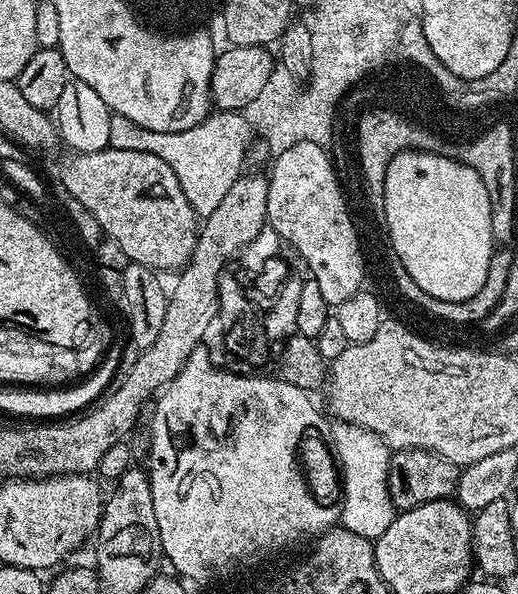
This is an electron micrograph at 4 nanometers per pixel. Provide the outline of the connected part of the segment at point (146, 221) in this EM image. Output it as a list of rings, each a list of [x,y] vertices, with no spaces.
[[[109,146],[97,151],[77,152],[68,155],[58,176],[62,179],[65,195],[76,198],[96,222],[124,250],[127,261],[142,264],[155,270],[181,270],[190,261],[200,231],[200,217],[188,202],[180,186],[180,178],[172,174],[172,166],[162,158],[136,150],[116,150]]]

